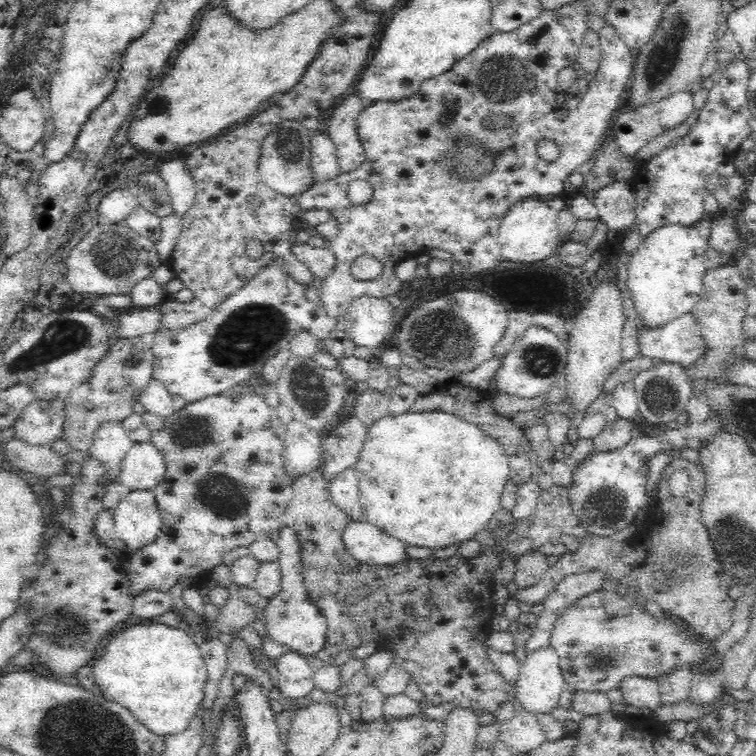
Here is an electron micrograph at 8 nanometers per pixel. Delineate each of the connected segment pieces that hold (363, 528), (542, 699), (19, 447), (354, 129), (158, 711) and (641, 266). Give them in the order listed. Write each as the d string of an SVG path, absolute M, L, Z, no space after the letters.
M364 520L348 521L341 540L347 554L360 565L396 566L406 561L404 544Z
M551 644L527 653L521 665L515 692L530 711L550 712L566 686L560 655Z
M18 436L5 443L2 449L9 464L39 477L64 473L70 462L62 453L56 452L51 444L30 443Z
M358 92L347 96L344 102L338 106L334 116L328 120L328 135L334 139L340 159L340 171L351 171L358 168L365 161L364 145L359 136L359 117L372 102L362 98Z
M146 621L143 624L128 626L110 638L106 637L104 646L99 647L100 656L96 656L90 666L100 690L110 698L122 704L134 714L134 718L145 723L156 735L167 735L182 732L197 708L203 702L203 690L207 681L206 666L202 660L199 646L192 641L188 632L162 624Z
M669 224L650 231L631 253L627 266L627 284L641 322L657 325L678 315L692 313L700 298L707 270L702 256L708 250L708 240L700 236L693 225Z

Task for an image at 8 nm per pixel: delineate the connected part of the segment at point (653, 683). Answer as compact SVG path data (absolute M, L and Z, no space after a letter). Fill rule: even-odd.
M631 677L626 678L619 687L624 695L624 703L641 708L654 710L662 707L659 683L657 680Z

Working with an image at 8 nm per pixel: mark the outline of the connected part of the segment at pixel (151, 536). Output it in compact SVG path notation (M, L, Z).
M131 490L111 511L117 535L132 552L154 543L162 529L158 501L151 490Z

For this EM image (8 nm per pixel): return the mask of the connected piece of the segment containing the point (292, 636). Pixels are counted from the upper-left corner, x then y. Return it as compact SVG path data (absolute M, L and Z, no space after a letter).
M284 527L280 530L277 541L280 549L279 566L282 573L281 592L270 599L264 612L264 622L271 640L288 646L292 652L302 656L313 656L323 650L328 638L326 617L318 606L311 602L311 597L304 586L301 547L294 531Z

